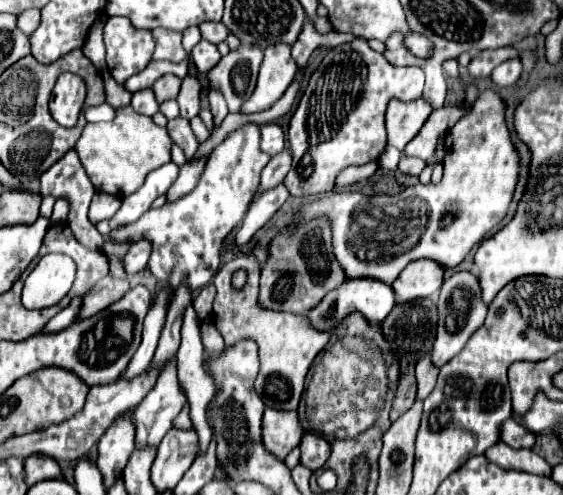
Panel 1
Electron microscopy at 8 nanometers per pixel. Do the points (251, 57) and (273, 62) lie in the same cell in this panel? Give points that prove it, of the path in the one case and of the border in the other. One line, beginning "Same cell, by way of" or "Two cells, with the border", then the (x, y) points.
Two cells, with the border (241, 112), (242, 105), (248, 99), (250, 99), (250, 97), (255, 93), (257, 78), (263, 61), (263, 50)

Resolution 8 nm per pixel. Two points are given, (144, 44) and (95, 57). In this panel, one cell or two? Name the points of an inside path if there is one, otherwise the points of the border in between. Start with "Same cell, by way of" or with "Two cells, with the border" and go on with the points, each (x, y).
Two cells, with the border (106, 47), (106, 57)

